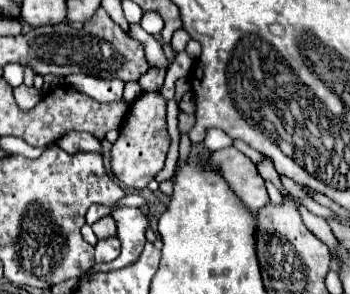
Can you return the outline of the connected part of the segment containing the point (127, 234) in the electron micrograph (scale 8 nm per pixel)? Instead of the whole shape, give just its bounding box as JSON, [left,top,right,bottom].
[88,207,150,273]

